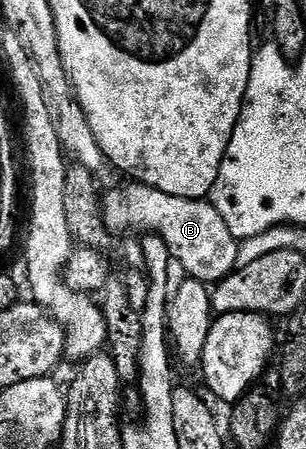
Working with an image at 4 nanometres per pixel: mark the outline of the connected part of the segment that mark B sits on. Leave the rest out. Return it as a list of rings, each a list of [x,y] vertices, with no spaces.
[[[126,181],[123,187],[114,187],[107,195],[103,194],[100,204],[103,221],[111,233],[127,227],[137,233],[159,235],[170,250],[171,260],[182,265],[191,279],[213,285],[235,270],[239,240],[232,237],[224,217],[216,213],[209,201],[172,197],[172,193],[160,193],[160,189]]]

